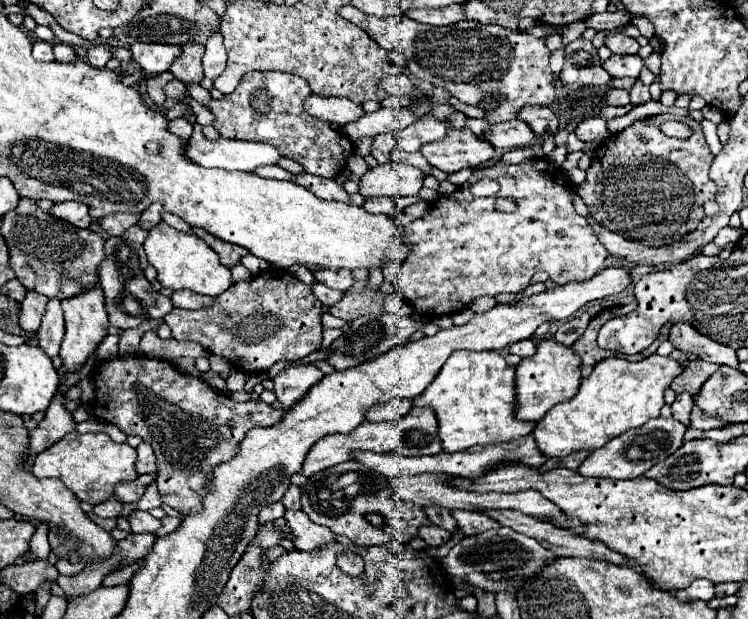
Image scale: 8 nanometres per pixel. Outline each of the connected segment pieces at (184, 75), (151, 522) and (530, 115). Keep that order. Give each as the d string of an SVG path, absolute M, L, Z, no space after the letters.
M198 44L182 46L180 58L176 58L176 62L172 64L172 68L176 68L174 70L176 78L182 80L184 84L200 84L200 80L204 78L202 64L200 64L202 54L204 54L204 46Z
M134 510L130 516L130 530L134 534L156 534L156 530L162 526L162 522L154 516L150 516L150 512L142 512L142 510Z
M528 106L518 114L518 118L524 120L544 140L550 136L556 136L560 132L558 118L550 108L530 108Z

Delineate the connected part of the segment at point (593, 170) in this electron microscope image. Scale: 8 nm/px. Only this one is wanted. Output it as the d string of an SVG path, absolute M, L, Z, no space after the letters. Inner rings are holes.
M672 114L656 116L652 124L638 120L620 134L612 134L594 150L586 180L578 188L598 224L604 228L628 228L620 234L646 246L666 246L696 230L704 218L704 202L716 196L716 186L708 176L714 156L700 124L684 120L692 128L692 136L680 140L660 132L660 124L668 118Z

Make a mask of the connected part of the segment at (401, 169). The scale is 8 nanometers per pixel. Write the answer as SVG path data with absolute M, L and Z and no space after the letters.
M388 162L370 168L358 182L360 194L370 196L416 196L422 188L424 174L408 164Z

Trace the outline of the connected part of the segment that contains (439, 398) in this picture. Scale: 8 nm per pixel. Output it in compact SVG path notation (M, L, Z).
M454 352L412 404L434 410L444 452L458 452L476 444L500 444L534 430L534 424L514 418L514 366L508 366L498 352Z

